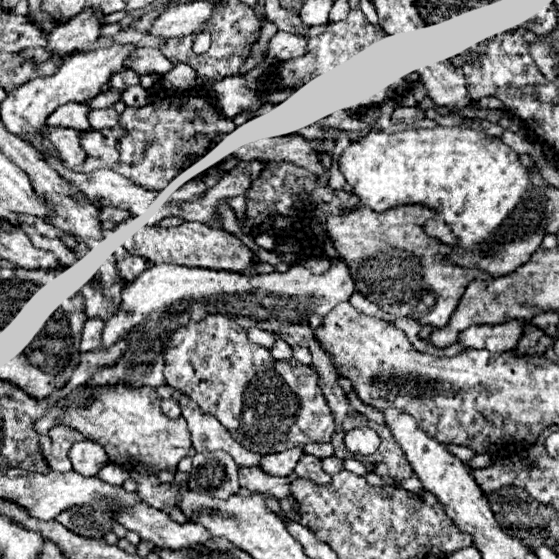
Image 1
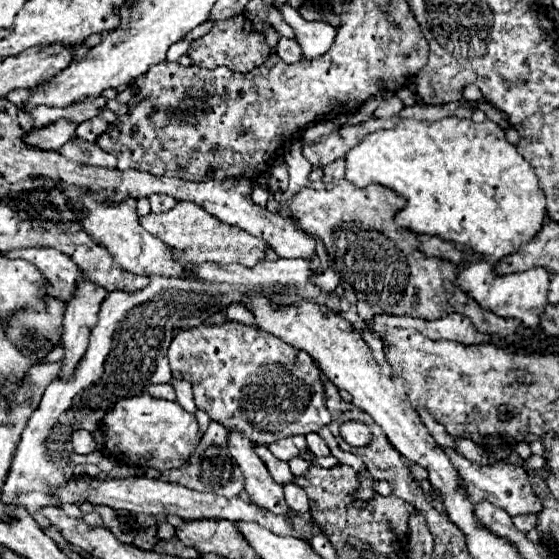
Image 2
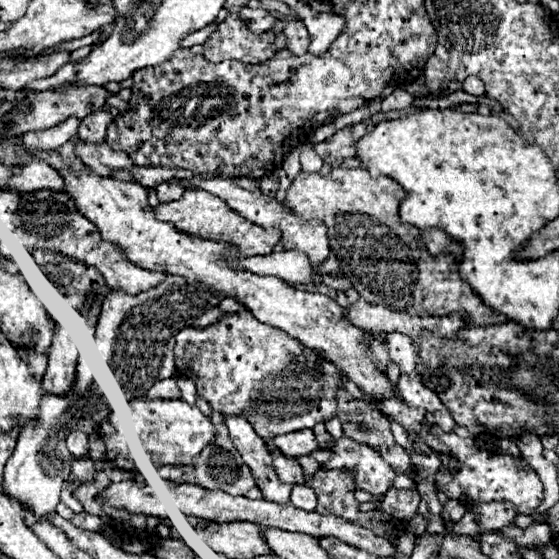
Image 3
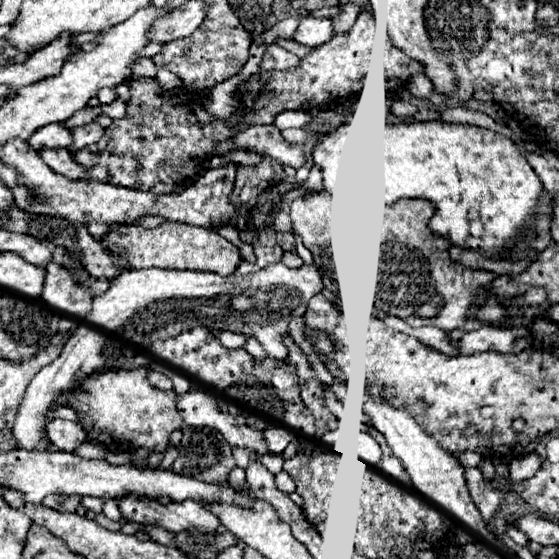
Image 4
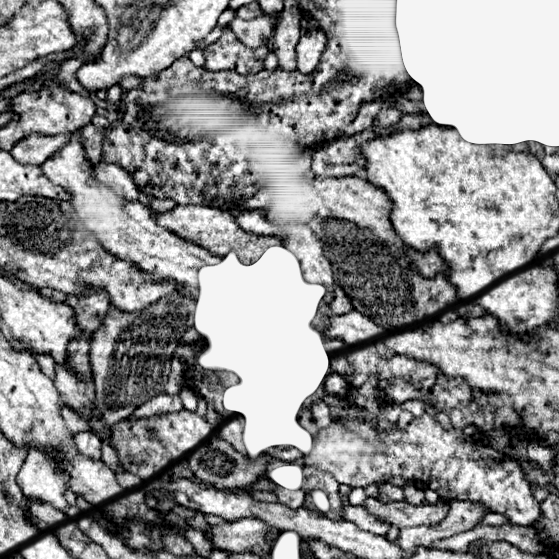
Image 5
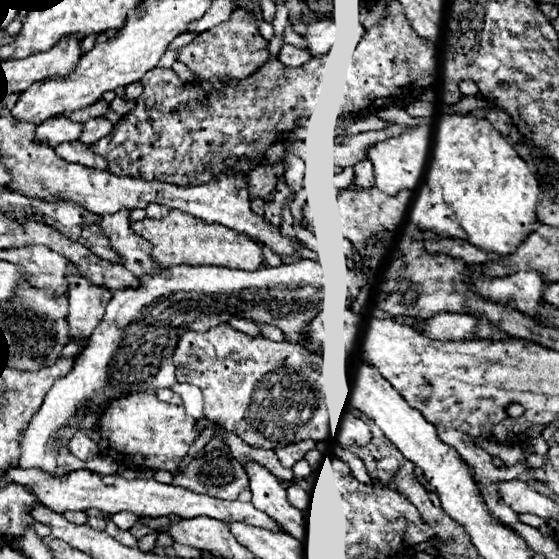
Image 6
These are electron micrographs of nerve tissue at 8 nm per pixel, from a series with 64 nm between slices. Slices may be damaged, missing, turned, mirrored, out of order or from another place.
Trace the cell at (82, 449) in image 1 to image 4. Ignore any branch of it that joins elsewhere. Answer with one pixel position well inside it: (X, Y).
(67, 436)

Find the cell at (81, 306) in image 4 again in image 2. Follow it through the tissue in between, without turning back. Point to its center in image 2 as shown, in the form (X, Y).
(81, 315)

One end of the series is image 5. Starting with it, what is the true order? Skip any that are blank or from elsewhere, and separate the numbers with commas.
5, 3, 2, 6, 4, 1

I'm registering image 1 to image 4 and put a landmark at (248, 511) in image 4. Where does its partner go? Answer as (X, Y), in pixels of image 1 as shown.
(257, 532)

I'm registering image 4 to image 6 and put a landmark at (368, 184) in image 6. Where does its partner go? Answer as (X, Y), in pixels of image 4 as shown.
(316, 184)

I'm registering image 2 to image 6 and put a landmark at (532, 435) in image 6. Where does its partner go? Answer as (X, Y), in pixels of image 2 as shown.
(525, 438)

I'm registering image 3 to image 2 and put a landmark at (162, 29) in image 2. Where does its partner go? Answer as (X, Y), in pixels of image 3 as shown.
(169, 24)

